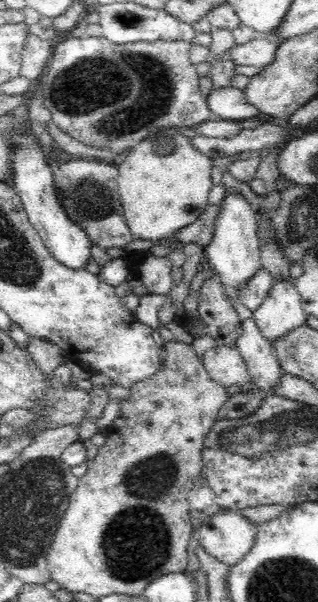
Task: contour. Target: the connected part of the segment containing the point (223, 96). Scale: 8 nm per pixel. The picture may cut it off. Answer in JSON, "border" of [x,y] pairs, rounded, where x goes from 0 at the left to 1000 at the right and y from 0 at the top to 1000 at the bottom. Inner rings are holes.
{"border":[[[695,145],[670,148],[648,164],[648,173],[689,199],[739,199],[742,203],[777,198],[824,196],[846,199],[799,174],[780,169],[764,148],[726,145]]]}

